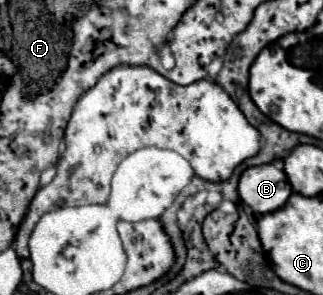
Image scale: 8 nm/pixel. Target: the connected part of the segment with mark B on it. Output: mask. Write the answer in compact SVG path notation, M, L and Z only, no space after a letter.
M262 164L250 166L242 172L238 194L256 214L266 214L284 206L292 194L292 186L282 170L272 164Z

